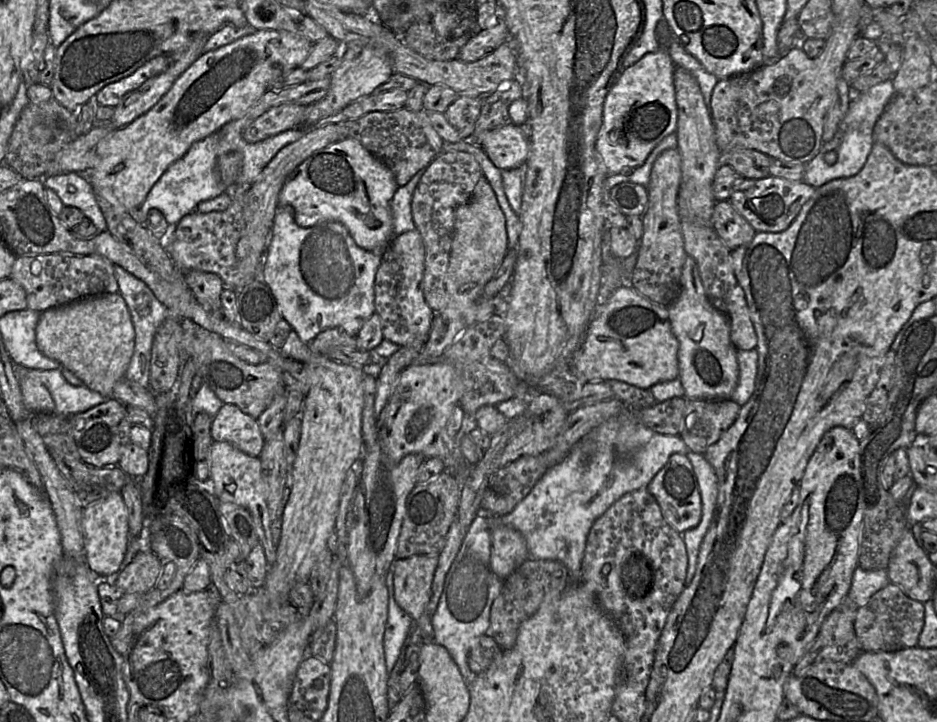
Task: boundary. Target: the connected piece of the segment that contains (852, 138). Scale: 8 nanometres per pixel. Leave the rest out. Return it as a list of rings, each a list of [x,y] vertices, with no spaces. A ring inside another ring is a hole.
[[[892,78],[880,82],[863,92],[855,92],[849,108],[833,138],[823,143],[819,153],[805,164],[803,182],[819,188],[827,182],[839,178],[849,178],[861,171],[874,145],[873,129],[884,109],[895,96]],[[828,152],[837,153],[837,161],[829,165],[825,161]]]

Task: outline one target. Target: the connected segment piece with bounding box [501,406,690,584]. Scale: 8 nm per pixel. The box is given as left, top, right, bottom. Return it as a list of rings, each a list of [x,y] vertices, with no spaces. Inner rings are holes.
[[[624,406],[618,415],[585,434],[568,456],[549,469],[527,496],[511,512],[501,517],[501,521],[523,536],[530,557],[557,560],[565,565],[571,584],[582,583],[582,562],[586,540],[594,522],[624,495],[647,487],[672,454],[687,455],[689,451],[680,435],[664,435],[655,432],[639,420],[636,410]]]

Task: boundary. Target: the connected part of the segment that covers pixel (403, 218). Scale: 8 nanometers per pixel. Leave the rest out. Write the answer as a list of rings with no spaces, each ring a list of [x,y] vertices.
[[[421,169],[407,184],[399,186],[391,200],[390,206],[393,216],[393,232],[395,236],[416,229],[412,217],[411,203],[413,193],[424,171],[425,169]]]

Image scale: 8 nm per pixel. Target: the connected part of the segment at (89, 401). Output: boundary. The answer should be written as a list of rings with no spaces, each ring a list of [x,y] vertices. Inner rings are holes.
[[[16,364],[15,372],[18,377],[32,377],[42,382],[51,393],[54,412],[62,416],[85,412],[108,399],[85,385],[68,383],[59,369],[37,370]]]

